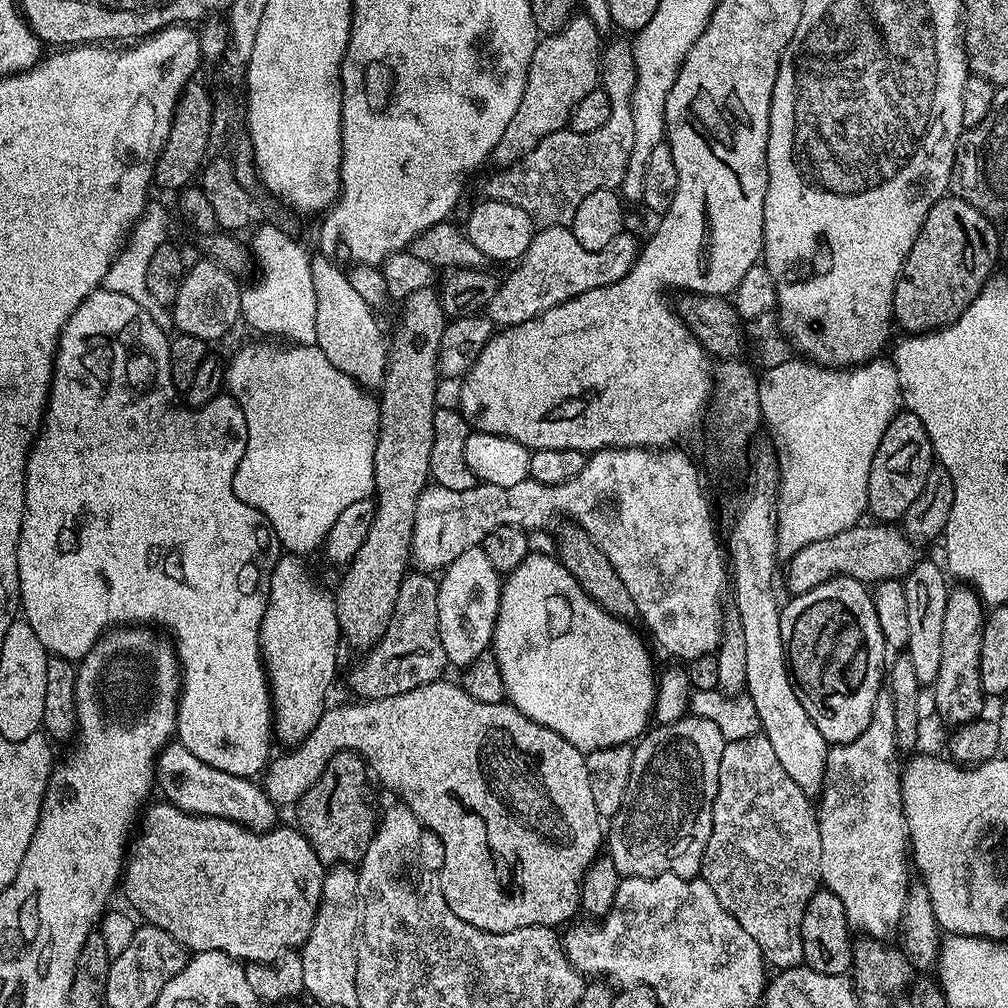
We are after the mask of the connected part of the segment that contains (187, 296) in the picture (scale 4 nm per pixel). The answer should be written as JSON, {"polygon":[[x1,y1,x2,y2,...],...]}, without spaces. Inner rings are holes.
{"polygon":[[203,258,196,265,189,267,184,274,184,281,178,290,176,300,170,306,172,320,176,323,176,332,193,336,207,342,220,340,236,322,241,319,241,285,236,285,237,277,211,258]]}

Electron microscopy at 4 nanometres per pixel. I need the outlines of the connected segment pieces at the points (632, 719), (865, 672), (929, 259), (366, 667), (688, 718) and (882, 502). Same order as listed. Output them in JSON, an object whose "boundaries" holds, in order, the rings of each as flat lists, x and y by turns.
{"boundaries":[[[529,551,527,558,513,572,507,573,503,577,500,585,500,605,498,606,496,629,492,635,491,651,497,662,500,663,507,703,522,714,526,714,526,718,562,734,562,738,566,738,566,742,570,742,585,754,610,746,632,744,639,741,645,735,654,716,658,668,652,665,652,652,648,649,649,641,647,639,644,641,628,624,631,623,627,619,611,616,606,609,598,606,598,602,594,602,594,598,590,598,590,594,586,594,586,590,582,590,582,586,578,586,574,574,570,574,570,570,566,570,566,566,561,564,555,555,547,556,544,552]],[[835,576,806,594,792,596,789,601,780,613,780,629,798,702,802,702,814,726,818,726,818,734,822,734,829,745,850,743,869,726,879,694,886,684,886,645,882,626,878,626,878,614,874,614,872,593,861,580]],[[948,194,939,200,926,214,926,222,922,222,922,230,918,230,918,238,914,238,914,246,910,246,910,254,904,263,900,281,896,284,892,299,892,315,895,323,904,327,908,334,917,332,934,332,945,328,959,318,966,306,974,302,974,298,984,289,993,275,996,260,1000,256,1000,232,997,225,983,216,970,202,961,200,959,195]],[[412,570,405,575,398,590,398,602,394,602,390,626,386,626,386,634,382,634,377,644,367,649,363,656,364,661,354,665,348,672,348,684,356,695,353,697,361,701,381,700,394,694,406,694,406,690,418,690,418,686,426,686,445,675,444,668,449,667,449,662,446,650,442,650,442,638,438,630,438,580,435,575,423,570]],[[685,714,678,722,674,722,673,724,661,724,653,727,651,731,635,745,634,766,630,766,630,782,626,790,626,798,622,802,618,814,611,817,610,823,606,828,606,852,607,855,612,857,616,871,620,873,621,877,674,874,675,876,687,876,692,878,699,873,702,854,706,850,706,842,710,838,714,798,718,794,718,762,722,762,722,750,724,749,725,743,726,741,722,734,722,730,720,730,714,722,693,714]],[[901,410,886,426,886,434,882,434,882,442,878,442,878,450,874,454,874,462,870,462,870,482,868,483,868,512,877,521,896,522,907,514,911,504,922,494,926,486,927,476,934,467,934,453,932,450,932,437,926,434,926,426,918,422,918,414]]]}

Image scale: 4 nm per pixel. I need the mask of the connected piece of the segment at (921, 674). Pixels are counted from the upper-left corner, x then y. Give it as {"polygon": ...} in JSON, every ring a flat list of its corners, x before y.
{"polygon":[[920,558,902,580,910,617,910,642,906,654,910,662,914,662,914,675,918,677,921,686,935,684,938,666,942,663,942,622,946,622,946,602,950,583,948,584,949,577,945,569,941,565,940,568,934,561]]}

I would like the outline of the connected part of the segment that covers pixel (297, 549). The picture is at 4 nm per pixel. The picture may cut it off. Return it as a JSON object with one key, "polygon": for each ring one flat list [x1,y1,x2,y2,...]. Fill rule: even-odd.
{"polygon":[[244,344,229,359,226,364,226,388,227,391,238,402,242,414,246,418,246,430,248,431,248,441,246,450,242,454,242,462,238,462,238,470,234,470,234,494,246,506,258,510,268,520,268,525,274,530,274,534,280,540,280,547,285,553,301,558,307,557,307,552,312,552,323,545,324,539,328,536,330,526,334,526,338,514,346,510,346,506,351,506,359,500,369,499,373,495,376,487,374,478,374,446,376,445,376,431,380,428,380,409,377,401,372,400,367,391,361,388,355,380,351,380,322,350,315,346,286,346,288,348,275,348,272,344]]}

